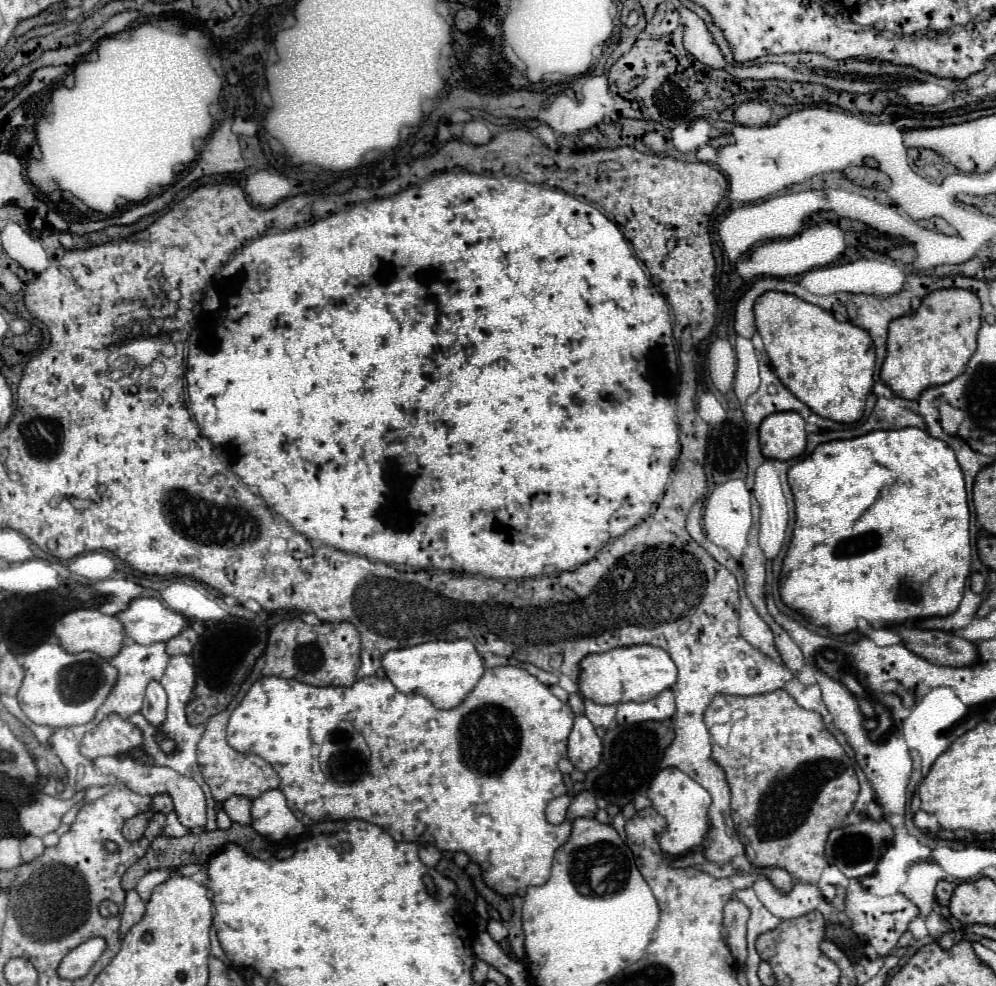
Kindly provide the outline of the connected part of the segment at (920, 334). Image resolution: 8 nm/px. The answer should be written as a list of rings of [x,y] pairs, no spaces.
[[[938,289],[922,299],[916,313],[900,317],[890,323],[886,359],[880,371],[880,379],[888,385],[896,397],[918,399],[924,389],[944,385],[964,373],[968,359],[976,351],[976,333],[980,329],[980,299],[966,289]]]

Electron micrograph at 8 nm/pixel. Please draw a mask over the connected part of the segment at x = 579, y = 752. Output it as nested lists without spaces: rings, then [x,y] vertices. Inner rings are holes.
[[[578,715],[568,739],[568,759],[580,771],[590,771],[600,763],[602,741],[586,715]]]

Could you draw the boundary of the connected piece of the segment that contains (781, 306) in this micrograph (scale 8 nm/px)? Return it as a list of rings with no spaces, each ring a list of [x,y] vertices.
[[[780,291],[758,297],[754,315],[770,365],[794,397],[800,397],[816,415],[836,423],[854,423],[862,417],[876,365],[874,343],[862,327],[840,323],[818,305]]]

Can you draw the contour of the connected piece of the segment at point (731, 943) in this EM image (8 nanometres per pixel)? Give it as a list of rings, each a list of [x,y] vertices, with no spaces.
[[[732,899],[724,907],[724,927],[728,929],[728,947],[736,961],[742,965],[746,961],[746,921],[750,913],[744,903]]]

